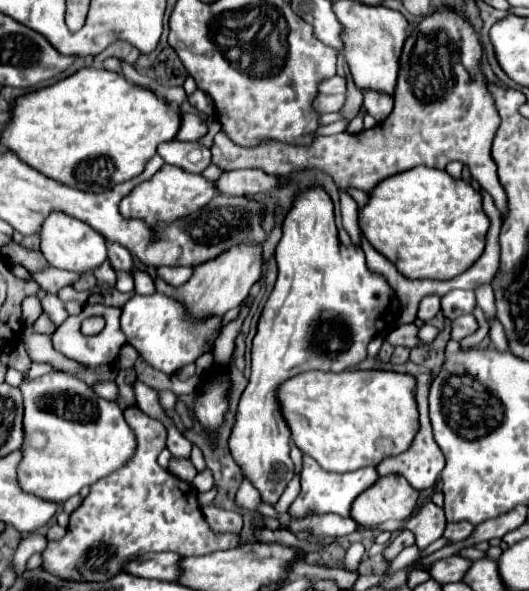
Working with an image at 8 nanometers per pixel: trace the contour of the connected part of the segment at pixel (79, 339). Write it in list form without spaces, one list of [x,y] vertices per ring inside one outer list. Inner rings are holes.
[[[86,305],[82,313],[70,315],[54,333],[52,345],[56,351],[64,353],[68,359],[74,359],[86,367],[100,367],[100,365],[110,365],[116,361],[122,345],[126,343],[126,335],[120,331],[120,307],[104,307],[104,305]],[[86,315],[102,315],[106,319],[106,327],[98,335],[84,335],[80,331],[80,323],[84,321]]]

